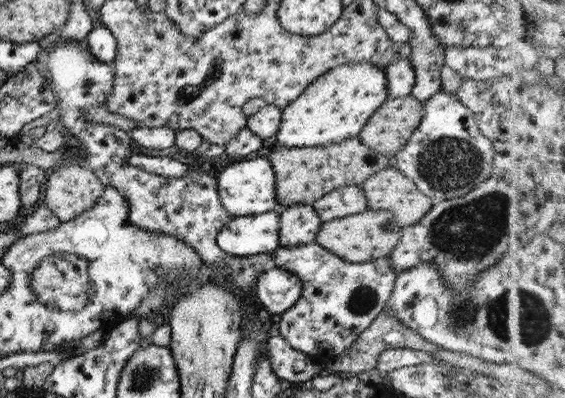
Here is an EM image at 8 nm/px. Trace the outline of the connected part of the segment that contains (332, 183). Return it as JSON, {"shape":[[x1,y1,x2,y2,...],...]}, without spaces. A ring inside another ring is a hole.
{"shape":[[356,137,327,146,281,148,266,158,274,173,276,203,280,209,294,203,312,204,317,198,341,186,358,186,367,176,391,165,391,158,367,148]]}

